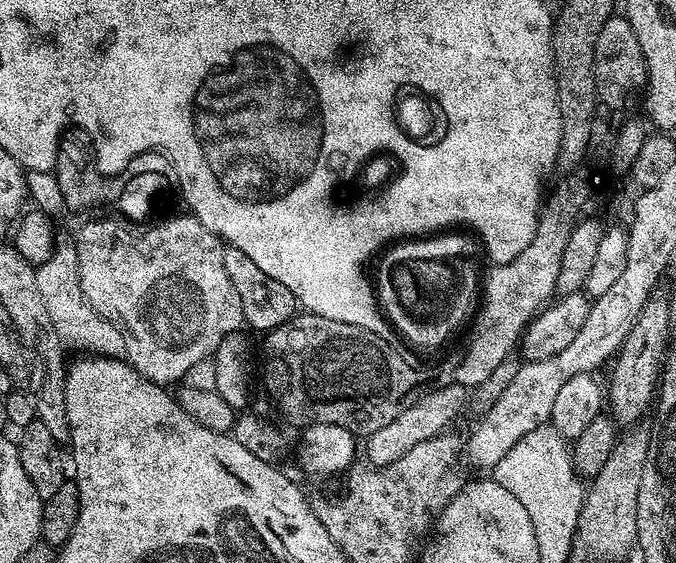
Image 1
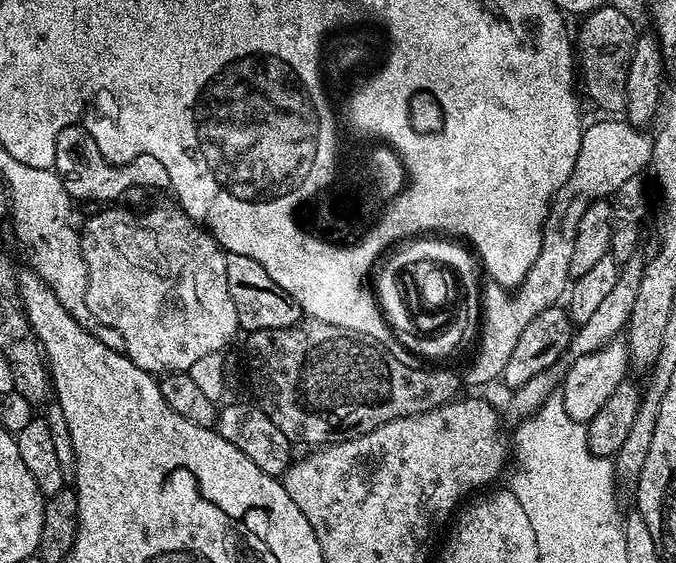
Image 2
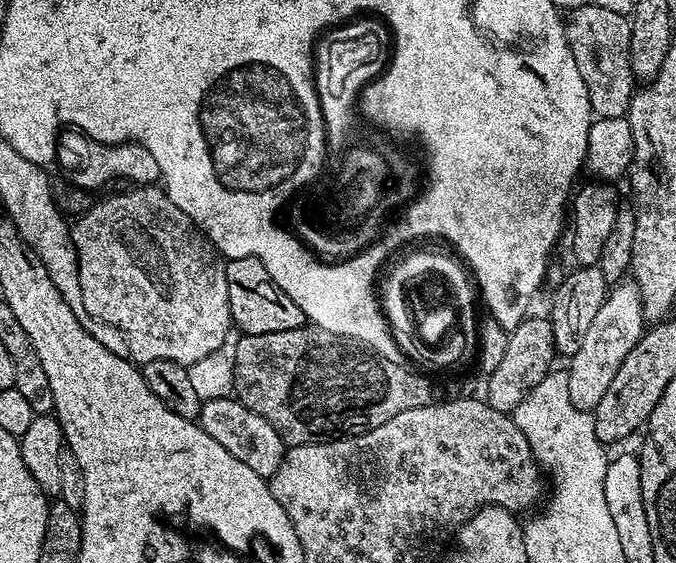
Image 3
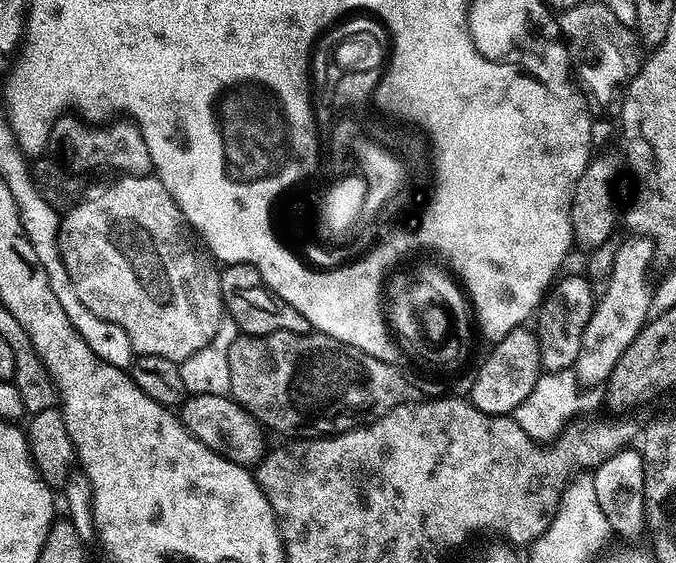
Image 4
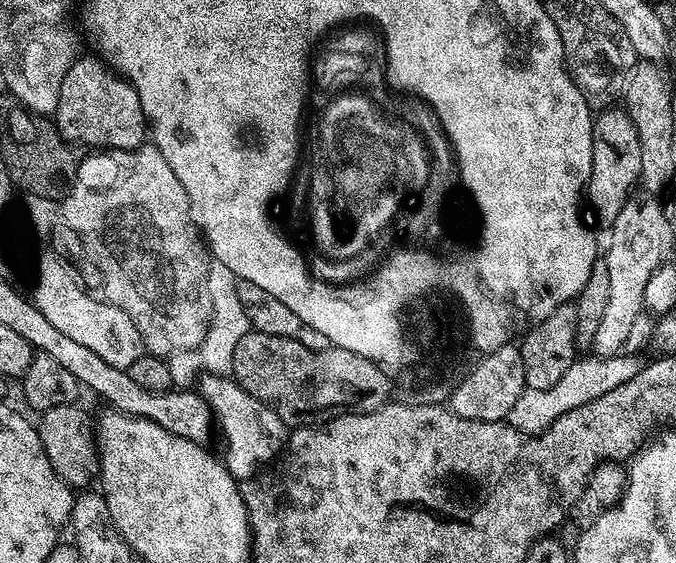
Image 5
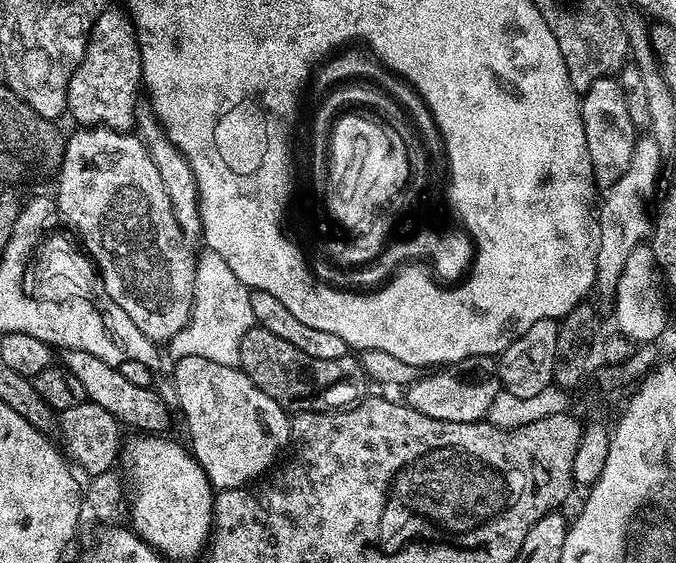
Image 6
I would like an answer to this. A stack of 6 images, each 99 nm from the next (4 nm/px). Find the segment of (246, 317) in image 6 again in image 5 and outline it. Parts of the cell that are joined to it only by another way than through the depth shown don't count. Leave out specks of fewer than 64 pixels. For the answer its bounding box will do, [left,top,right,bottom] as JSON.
[167,259,250,390]

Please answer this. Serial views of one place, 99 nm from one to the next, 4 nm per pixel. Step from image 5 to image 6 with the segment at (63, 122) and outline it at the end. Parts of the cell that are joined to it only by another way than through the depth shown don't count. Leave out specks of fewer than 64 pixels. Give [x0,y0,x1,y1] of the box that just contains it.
[67,7,142,131]

